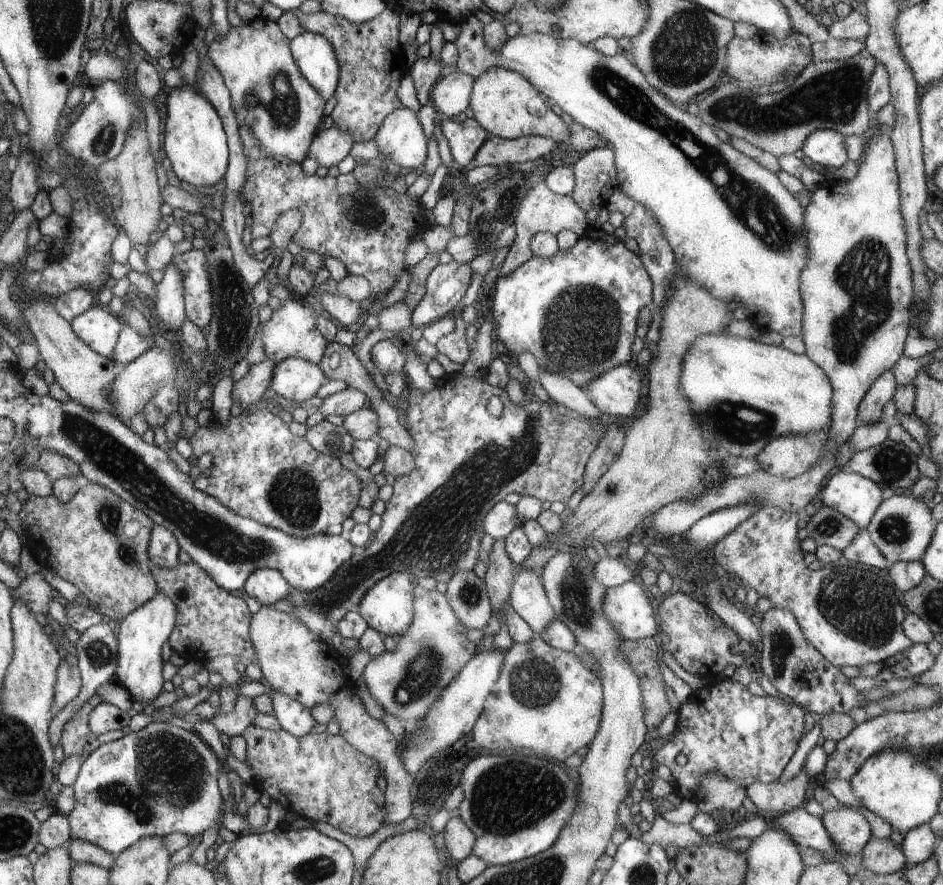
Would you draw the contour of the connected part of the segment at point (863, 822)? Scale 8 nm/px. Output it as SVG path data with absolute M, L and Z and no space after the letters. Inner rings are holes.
M836 808L825 812L821 820L840 854L856 855L873 838L870 824L857 809Z

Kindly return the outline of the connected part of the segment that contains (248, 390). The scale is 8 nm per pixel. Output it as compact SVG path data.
M265 354L260 363L251 366L250 371L238 382L234 382L232 399L240 403L242 410L255 404L272 383L275 367L280 362L273 361L272 356Z

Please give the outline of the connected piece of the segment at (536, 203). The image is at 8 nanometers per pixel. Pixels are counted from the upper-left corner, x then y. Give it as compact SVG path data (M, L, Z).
M544 181L534 184L532 188L528 188L523 202L520 203L519 213L516 220L514 220L517 227L515 244L512 244L506 260L501 264L499 276L513 274L515 269L527 262L530 255L532 255L529 242L537 233L544 231L557 236L559 233L563 233L564 230L570 230L580 236L586 230L584 222L586 222L586 212L570 195L556 196Z

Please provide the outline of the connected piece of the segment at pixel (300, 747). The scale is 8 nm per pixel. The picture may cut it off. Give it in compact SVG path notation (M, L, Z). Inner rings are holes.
M252 724L240 736L247 746L246 763L248 768L253 769L252 784L261 794L265 792L271 801L280 803L288 812L314 823L328 823L357 838L372 836L386 822L384 794L376 784L378 776L382 774L379 763L364 755L362 751L352 748L351 744L339 734L332 736L327 733L318 735L309 733L296 737L283 729L272 731Z

